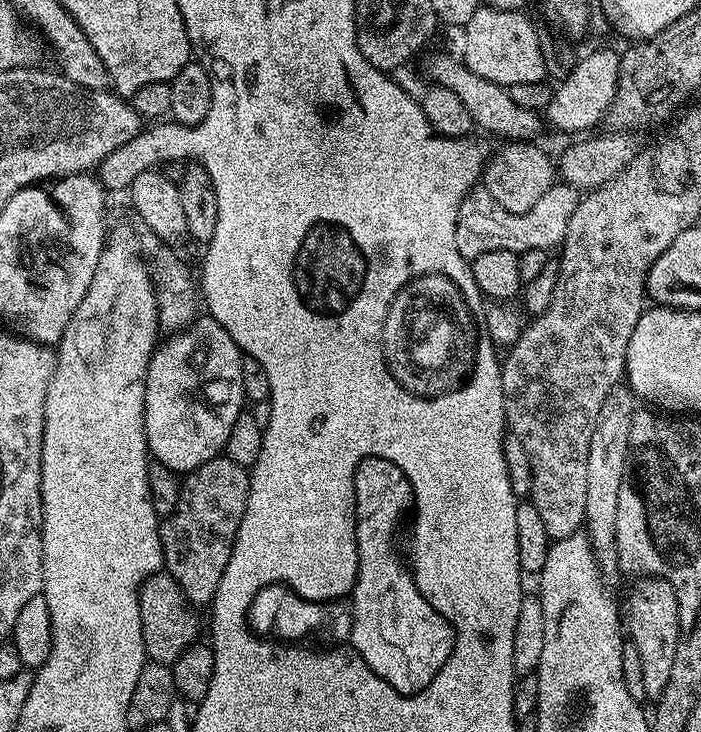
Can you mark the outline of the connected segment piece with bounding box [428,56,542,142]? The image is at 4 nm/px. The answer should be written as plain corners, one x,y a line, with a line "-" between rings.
436,56
428,64
428,76
432,79
433,85
454,90
470,110
470,118
473,125
481,133
493,132
496,136
505,136
503,139
508,142
532,142
537,139
540,132
541,113
534,110
526,110
517,106
510,98
507,87
503,84
495,84
467,68
459,59
452,56

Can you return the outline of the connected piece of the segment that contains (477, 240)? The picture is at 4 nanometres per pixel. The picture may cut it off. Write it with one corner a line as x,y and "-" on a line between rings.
554,182
530,210
514,214
498,206
498,202
494,202
494,198
484,187
477,186
468,193
458,210
458,250
464,260
471,262
478,258
478,254
486,254
486,250
510,250
519,254
526,250
548,252
559,249
564,243
566,226
570,226
570,218
574,215
580,197
581,193
571,185

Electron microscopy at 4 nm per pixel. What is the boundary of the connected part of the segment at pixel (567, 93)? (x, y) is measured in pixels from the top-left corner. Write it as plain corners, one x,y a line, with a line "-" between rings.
600,48
597,50
597,52
592,52
589,54
589,56
581,55
579,59
576,61
576,69
567,76
566,79
563,80
563,82
553,91
552,93
552,101
548,104
548,107
546,109
546,120
548,123
548,120
550,123
553,124
554,127
557,128
560,132
580,132
576,134
584,134
587,132
584,132
587,130
587,128
592,128
595,126
596,123
599,122
599,120
603,121
605,117
608,115
608,108
612,105
614,102
614,98
616,97
616,91
618,90
618,74
620,73
620,57
621,53
619,51
617,52
611,52
608,48

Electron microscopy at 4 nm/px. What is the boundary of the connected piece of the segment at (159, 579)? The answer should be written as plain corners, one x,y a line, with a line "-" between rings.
167,574
151,576
146,583
140,587
140,613
142,614
142,642
144,643
144,655
149,661
171,666
182,653
197,643
200,632
200,620
196,617
197,609
186,598
186,594
174,582
174,578

